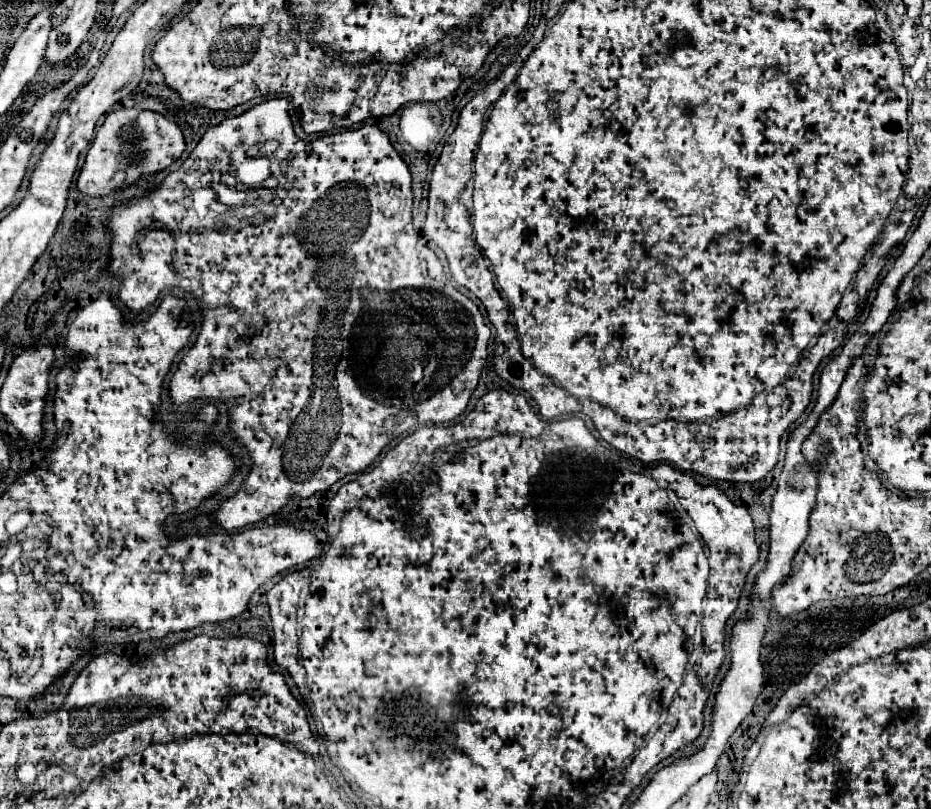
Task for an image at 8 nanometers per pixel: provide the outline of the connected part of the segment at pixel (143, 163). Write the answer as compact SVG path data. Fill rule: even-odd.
M119 108L107 114L105 122L95 134L93 146L89 148L83 168L79 172L75 188L93 198L105 198L117 190L133 186L141 176L157 174L177 162L185 152L185 140L177 124L169 122L165 116L141 110L141 108ZM135 122L135 134L123 136L123 126Z

